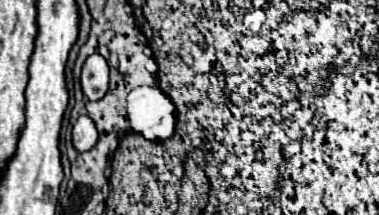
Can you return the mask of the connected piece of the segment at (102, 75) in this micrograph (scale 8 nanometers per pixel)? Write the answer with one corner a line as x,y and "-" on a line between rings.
100,54
88,56
80,80
84,96
88,100
100,100
108,92
108,62

